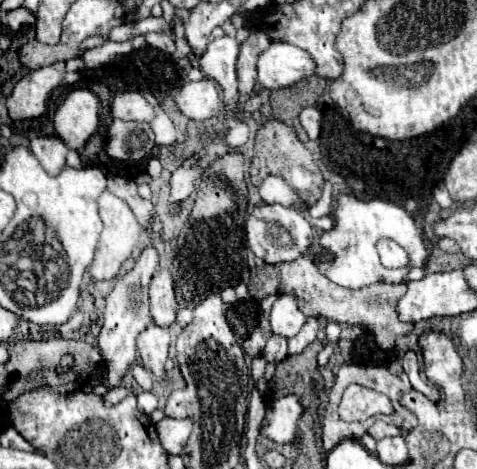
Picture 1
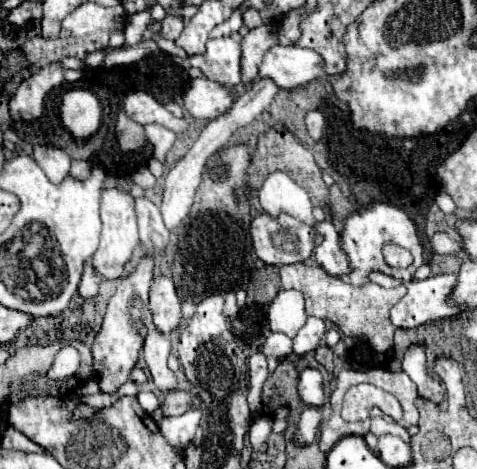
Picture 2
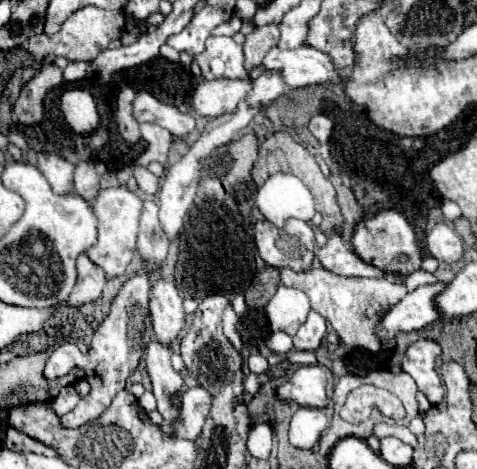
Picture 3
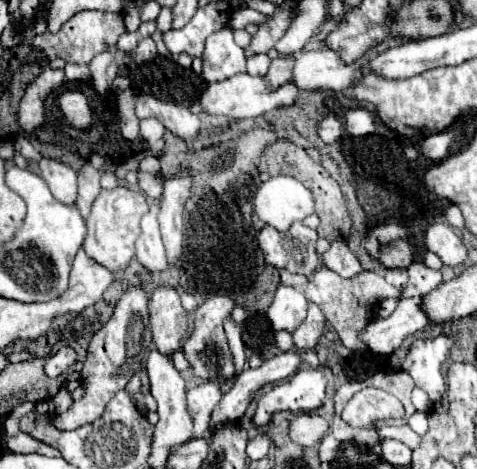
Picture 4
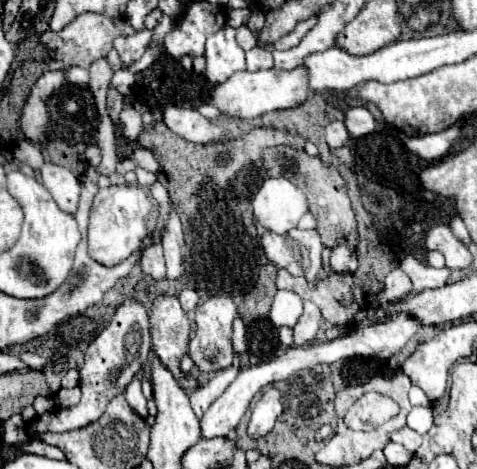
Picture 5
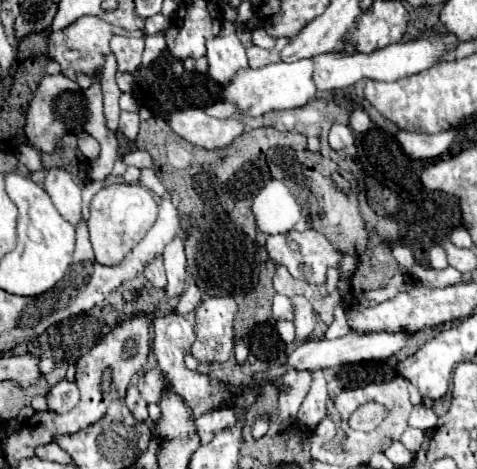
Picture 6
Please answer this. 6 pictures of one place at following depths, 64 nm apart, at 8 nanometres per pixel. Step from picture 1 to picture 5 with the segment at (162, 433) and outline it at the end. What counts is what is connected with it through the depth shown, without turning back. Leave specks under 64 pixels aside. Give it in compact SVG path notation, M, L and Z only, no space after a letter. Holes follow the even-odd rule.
M234 354L234 364L232 364L230 370L218 372L214 378L208 380L208 384L202 384L202 386L198 386L196 390L192 390L188 394L192 410L194 410L194 414L198 418L204 416L204 412L212 406L212 400L220 398L222 392L228 388L228 384L232 384L232 380L238 376L238 372L240 372L240 360L242 360L242 356Z

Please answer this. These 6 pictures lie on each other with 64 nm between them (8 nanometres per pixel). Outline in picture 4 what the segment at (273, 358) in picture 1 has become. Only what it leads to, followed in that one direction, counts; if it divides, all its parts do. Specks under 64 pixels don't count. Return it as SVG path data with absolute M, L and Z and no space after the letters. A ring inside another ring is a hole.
M276 332L276 348L280 348L282 352L288 352L294 348L294 342L292 342L292 334L290 332Z

